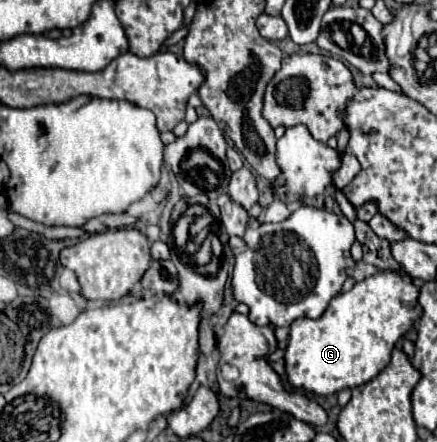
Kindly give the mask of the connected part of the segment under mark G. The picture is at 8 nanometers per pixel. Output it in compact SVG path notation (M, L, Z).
M383 271L355 283L351 291L335 295L319 319L295 319L285 349L289 385L305 387L315 395L331 395L371 381L387 367L399 337L419 319L415 295L419 295L419 287L409 277L403 279L393 271Z

